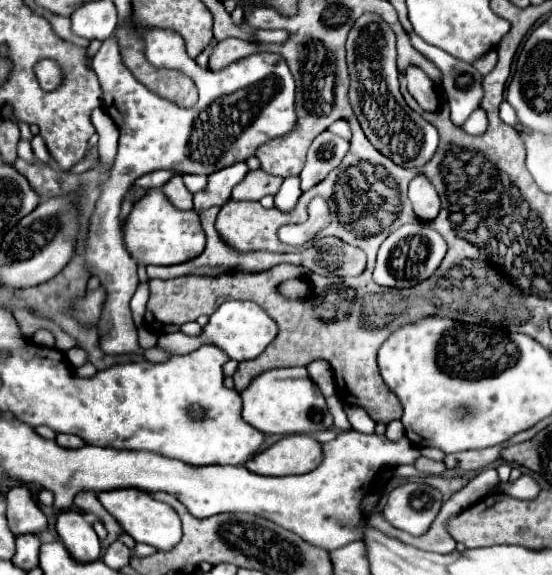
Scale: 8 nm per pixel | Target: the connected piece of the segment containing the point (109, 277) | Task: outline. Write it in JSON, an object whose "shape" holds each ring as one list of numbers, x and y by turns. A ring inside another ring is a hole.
{"shape":[[150,30,144,34,146,58,159,68,176,68,188,74,198,86,198,102,192,108,182,108,170,100,164,100,140,84,130,70,122,64,120,46,114,36,106,38,102,48,94,56,94,70,104,90,104,110,120,130,118,154,110,170,110,178,102,186,102,194,96,202,96,212,90,220,88,244,86,244,86,268,96,274,102,286,108,290,98,334,100,346,106,354,140,354,150,362,164,362,174,354,166,350,140,348,136,326,132,322,130,298,136,292,138,276,136,262,124,246,120,206,136,178,154,170,178,170,180,174,204,174,210,176,216,170,244,162,254,156,260,144,288,134,296,126,294,108,294,78,288,64,280,54,260,52,248,58,240,58,230,70,204,70,186,54,185,42,172,30]]}

